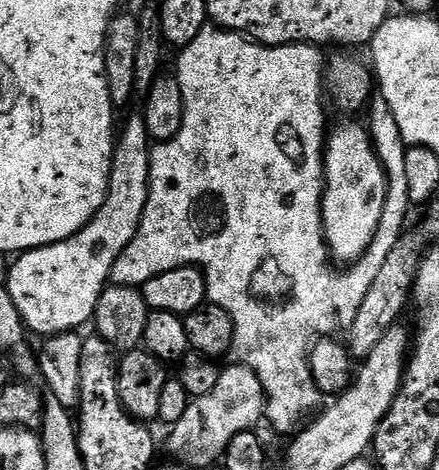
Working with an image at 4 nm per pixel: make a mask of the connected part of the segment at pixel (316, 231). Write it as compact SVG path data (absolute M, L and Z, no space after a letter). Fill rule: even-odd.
M208 25L201 33L197 33L196 39L185 48L182 48L177 55L177 78L181 85L181 97L185 97L185 117L181 121L181 133L177 133L177 137L173 137L168 143L160 143L150 148L151 152L151 177L148 185L148 204L145 205L144 215L141 217L139 231L135 237L133 237L132 243L125 249L119 256L116 264L113 265L110 282L116 287L138 287L142 288L143 284L147 283L153 277L157 277L161 273L169 273L173 269L178 267L198 267L202 270L203 275L207 278L207 297L210 302L216 303L221 309L225 309L233 317L233 345L229 352L230 358L240 367L248 367L253 369L253 373L257 373L257 377L261 381L263 386L263 392L267 395L267 406L265 408L265 419L269 424L272 423L279 431L291 431L315 406L321 402L321 396L317 385L313 381L313 373L309 369L309 361L307 356L309 354L309 344L316 337L335 337L342 333L350 332L351 326L353 325L353 317L357 317L357 313L361 309L361 301L365 301L365 293L369 293L369 285L373 285L373 281L377 281L377 273L381 270L381 265L385 265L385 257L389 257L389 253L393 249L393 245L397 245L399 238L405 233L405 228L408 226L407 223L407 210L413 207L411 198L409 197L409 184L405 178L405 153L407 152L408 146L403 142L401 137L401 129L397 129L397 121L393 117L393 113L389 109L389 105L381 97L372 98L369 104L369 112L371 111L371 123L369 122L369 130L371 133L372 140L375 144L375 151L379 155L379 160L383 166L383 172L387 174L387 200L385 201L385 209L383 210L383 216L381 217L381 225L377 229L377 233L373 237L371 242L371 248L364 253L362 259L350 264L346 268L347 271L342 275L339 271L334 271L330 267L332 264L329 262L329 248L326 239L323 238L323 152L325 150L325 132L328 130L329 122L323 116L323 99L325 103L325 55L320 48L309 44L309 43L290 43L287 47L265 47L262 43L254 42L244 36L236 35L234 31L224 31L222 27L214 25Z

